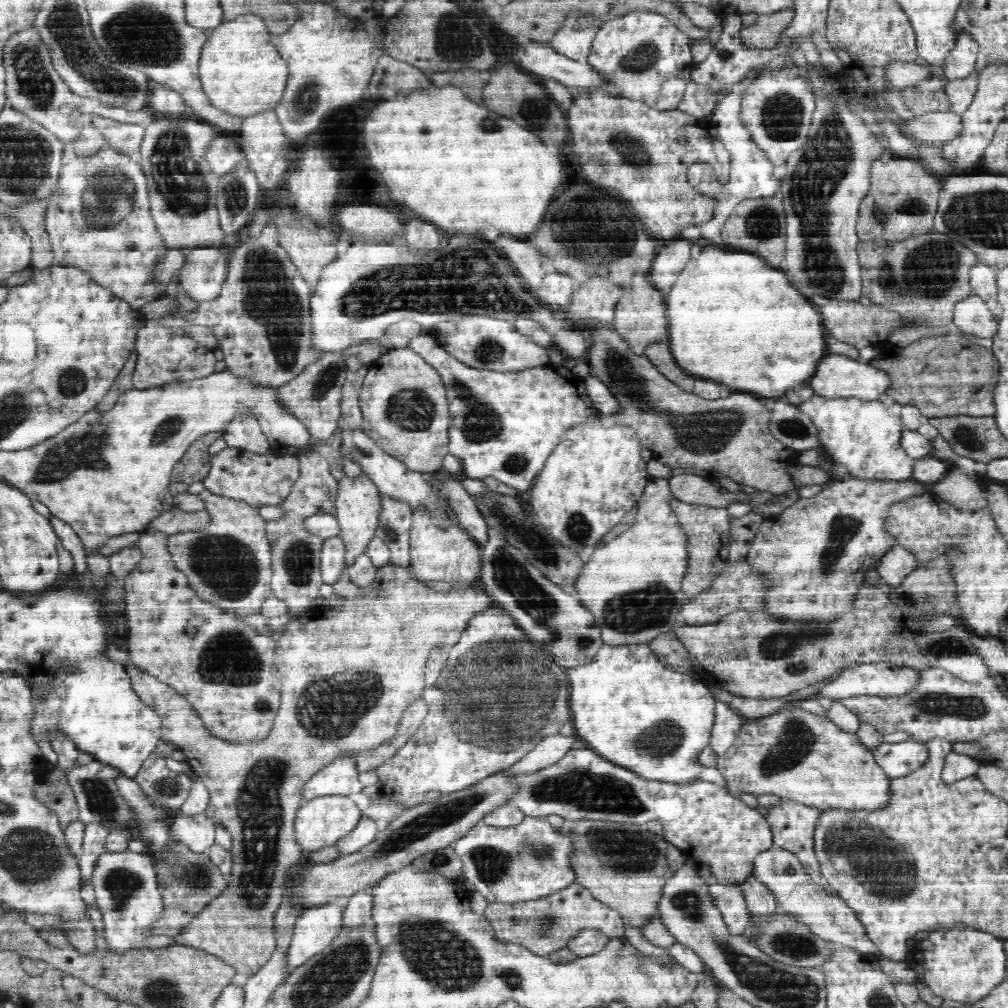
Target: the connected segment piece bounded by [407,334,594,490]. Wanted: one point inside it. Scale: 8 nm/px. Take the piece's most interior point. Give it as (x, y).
(504, 425)

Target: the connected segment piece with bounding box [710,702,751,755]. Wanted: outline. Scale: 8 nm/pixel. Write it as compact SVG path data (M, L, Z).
M717 702L716 704L716 720L714 728L711 730L710 745L718 752L719 755L724 754L729 746L738 738L738 734L747 722L750 722L747 716L744 716L736 708L726 704L725 702Z

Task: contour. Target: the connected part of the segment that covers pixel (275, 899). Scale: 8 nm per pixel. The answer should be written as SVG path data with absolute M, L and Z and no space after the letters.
M390 562L376 567L372 583L358 585L345 570L332 586L334 596L342 598L342 610L340 606L330 608L330 616L322 618L322 622L326 622L322 628L316 626L316 622L320 622L320 618L316 618L302 630L285 627L276 640L273 665L282 676L284 698L272 732L262 742L236 743L210 736L195 710L182 697L136 666L127 669L134 692L160 717L161 740L176 744L186 755L186 764L204 781L209 801L203 814L226 829L233 841L233 848L229 851L232 870L226 888L212 897L184 932L174 936L174 940L219 956L246 977L252 976L277 950L274 920L283 902L287 871L294 864L303 862L303 852L296 847L292 837L292 818L298 811L292 804L298 804L300 808L300 782L308 780L336 758L356 757L392 738L400 728L406 707L420 696L424 688L424 670L430 652L434 648L450 648L458 644L474 618L495 610L491 597L480 588L472 590L457 586L447 592L434 590L425 582L414 580L408 567Z

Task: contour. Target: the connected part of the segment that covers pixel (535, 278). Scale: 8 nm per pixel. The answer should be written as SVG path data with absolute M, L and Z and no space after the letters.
M500 238L498 246L504 250L504 254L508 254L508 258L520 270L520 275L530 282L532 290L536 290L544 277L555 270L554 263L544 254L540 254L530 242L516 238Z

